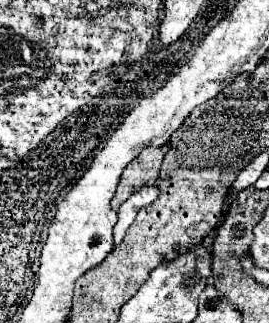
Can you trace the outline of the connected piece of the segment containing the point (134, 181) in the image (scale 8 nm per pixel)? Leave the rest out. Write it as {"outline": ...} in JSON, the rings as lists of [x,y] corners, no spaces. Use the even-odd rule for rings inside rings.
{"outline":[[[146,147],[122,173],[111,207],[118,211],[120,205],[127,200],[134,191],[142,189],[144,185],[154,185],[158,179],[158,171],[168,147]]]}

